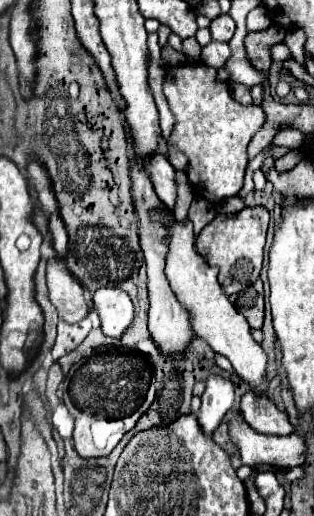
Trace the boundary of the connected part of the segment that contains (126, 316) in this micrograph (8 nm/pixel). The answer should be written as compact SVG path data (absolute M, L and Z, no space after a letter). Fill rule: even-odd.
M100 288L94 294L94 306L102 320L102 332L120 338L134 320L134 304L120 288Z

